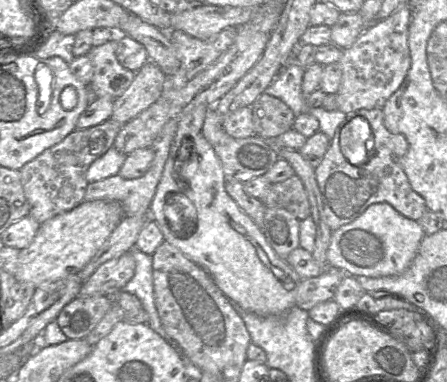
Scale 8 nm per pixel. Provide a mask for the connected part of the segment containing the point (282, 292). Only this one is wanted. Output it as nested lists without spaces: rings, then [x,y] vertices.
[[[202,132],[193,138],[190,157],[184,162],[168,156],[152,199],[148,218],[153,219],[164,240],[204,268],[219,289],[242,309],[258,315],[279,315],[295,305],[296,288],[302,280],[294,268],[282,260],[267,242],[262,230],[240,209],[225,190],[221,161]]]

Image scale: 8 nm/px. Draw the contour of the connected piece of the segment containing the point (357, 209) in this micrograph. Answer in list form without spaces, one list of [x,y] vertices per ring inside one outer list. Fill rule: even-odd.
[[[360,109],[347,114],[336,128],[322,162],[315,168],[315,177],[323,203],[323,219],[331,231],[351,223],[375,203],[386,202],[403,216],[416,221],[428,211],[424,198],[412,189],[407,175],[398,162],[407,151],[406,138],[400,134],[390,133],[385,127],[382,109]],[[355,117],[362,117],[368,121],[374,141],[374,154],[361,166],[350,164],[340,150],[341,130]]]

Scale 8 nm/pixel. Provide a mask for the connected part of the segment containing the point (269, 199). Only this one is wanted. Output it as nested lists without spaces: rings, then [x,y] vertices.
[[[297,175],[283,182],[271,184],[262,198],[262,203],[269,208],[283,208],[299,221],[311,216],[307,192]]]

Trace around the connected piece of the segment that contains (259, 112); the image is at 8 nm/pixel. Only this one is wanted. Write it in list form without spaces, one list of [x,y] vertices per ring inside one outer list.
[[[262,93],[251,106],[255,136],[274,139],[293,128],[297,115],[279,98]]]

